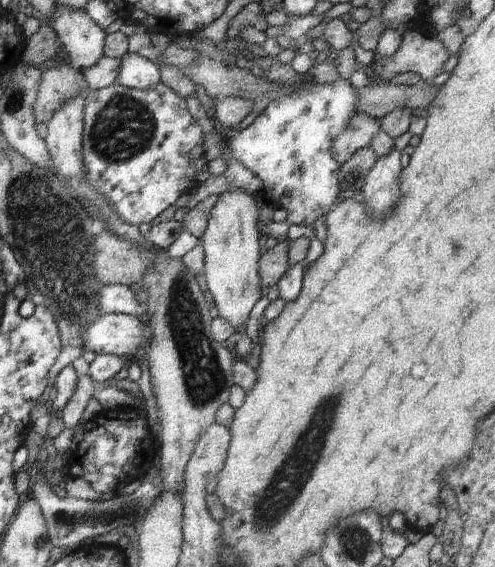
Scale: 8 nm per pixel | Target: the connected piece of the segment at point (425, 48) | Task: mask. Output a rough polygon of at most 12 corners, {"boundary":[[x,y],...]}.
{"boundary":[[407,29],[392,56],[375,53],[366,76],[430,82],[450,55],[436,37]]}

